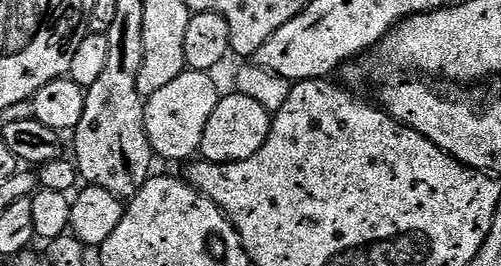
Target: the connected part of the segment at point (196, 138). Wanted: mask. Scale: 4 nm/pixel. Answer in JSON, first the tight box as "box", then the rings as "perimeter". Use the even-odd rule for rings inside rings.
{"box":[145,70,219,162],"perimeter":[[[186,70],[163,90],[151,94],[145,100],[145,129],[154,153],[165,160],[189,162],[201,151],[203,130],[207,130],[207,118],[215,114],[219,99],[217,84],[208,72]]]}

